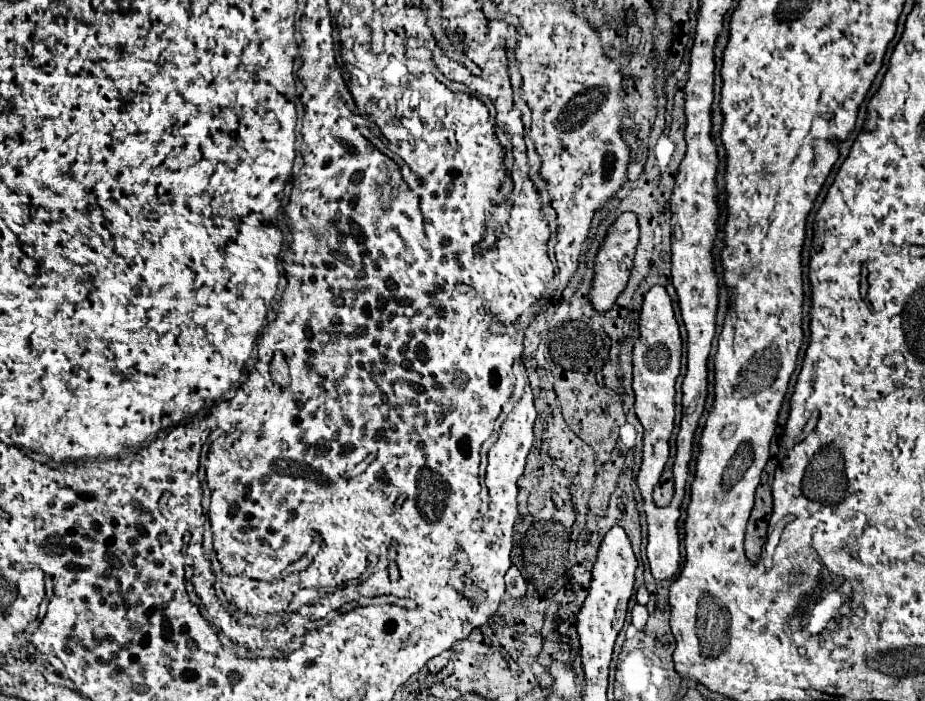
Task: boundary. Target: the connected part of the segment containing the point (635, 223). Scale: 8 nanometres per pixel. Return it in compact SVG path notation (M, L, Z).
M623 212L615 220L615 224L609 228L607 238L595 260L595 280L593 280L593 288L591 288L591 302L599 312L613 308L619 294L627 288L637 246L639 246L639 220L633 212Z

